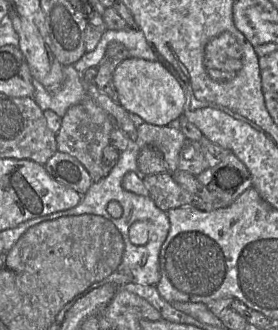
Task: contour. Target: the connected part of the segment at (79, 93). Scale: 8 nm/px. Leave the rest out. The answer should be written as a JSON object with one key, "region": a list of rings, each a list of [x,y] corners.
{"region":[[[73,65],[63,66],[63,83],[57,93],[48,92],[35,78],[32,79],[34,86],[34,98],[42,111],[51,110],[62,118],[67,110],[81,103],[88,97],[82,80],[82,74],[75,70]]]}

